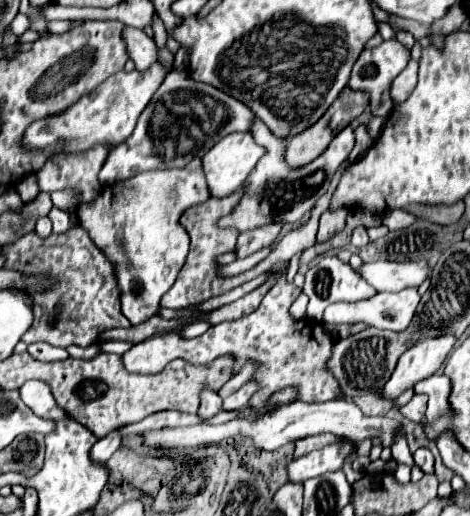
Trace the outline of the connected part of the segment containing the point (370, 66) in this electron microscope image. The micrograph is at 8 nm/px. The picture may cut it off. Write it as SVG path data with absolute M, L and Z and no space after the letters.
M389 39L389 41L383 41L375 49L365 49L359 55L359 59L355 61L353 71L351 71L351 79L349 79L349 87L355 89L355 91L369 93L369 97L371 97L371 113L373 115L387 117L389 111L393 109L393 101L389 97L389 87L391 87L391 81L405 69L409 59L411 59L409 49L405 45L401 45L397 39Z

